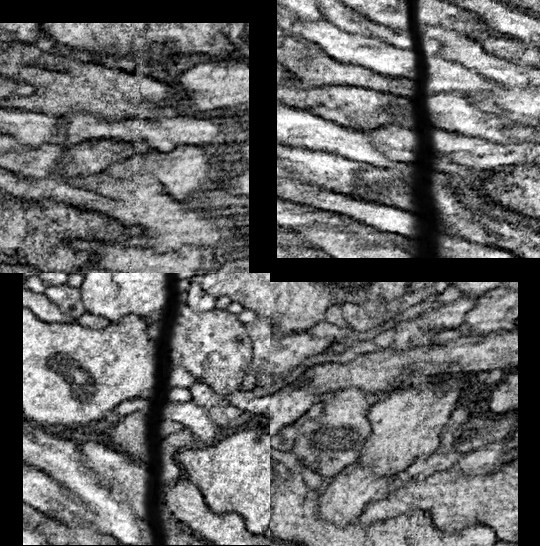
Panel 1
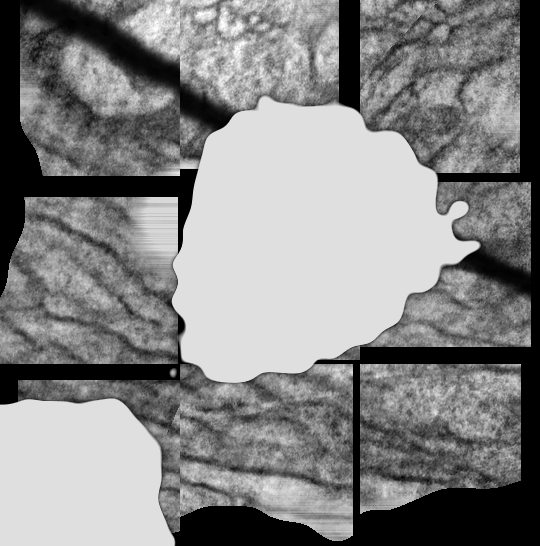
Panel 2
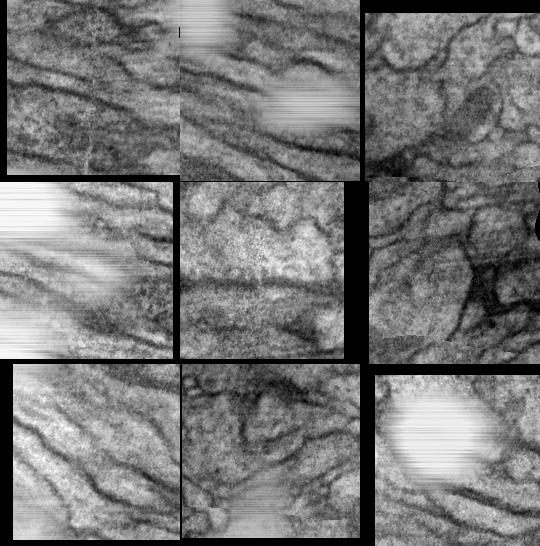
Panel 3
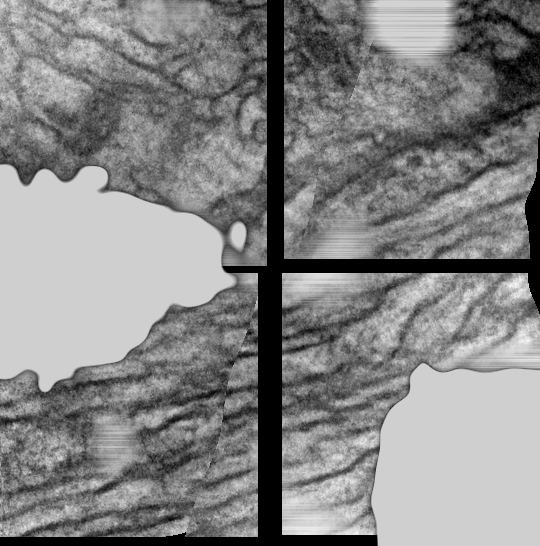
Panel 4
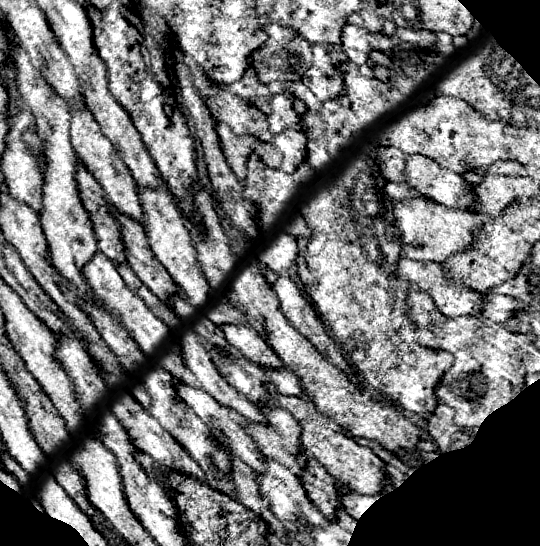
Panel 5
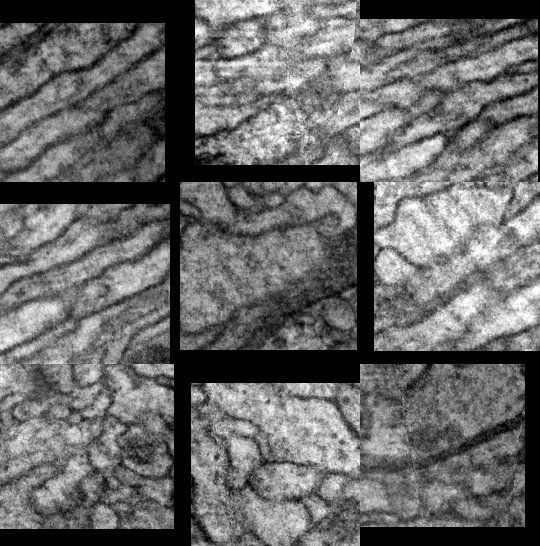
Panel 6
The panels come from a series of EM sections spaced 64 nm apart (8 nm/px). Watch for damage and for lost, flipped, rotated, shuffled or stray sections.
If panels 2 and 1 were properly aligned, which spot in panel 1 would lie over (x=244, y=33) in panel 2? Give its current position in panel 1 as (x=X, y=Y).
(x=213, y=310)

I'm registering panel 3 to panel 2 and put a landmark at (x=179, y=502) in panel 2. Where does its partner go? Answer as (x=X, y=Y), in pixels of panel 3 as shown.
(x=222, y=152)

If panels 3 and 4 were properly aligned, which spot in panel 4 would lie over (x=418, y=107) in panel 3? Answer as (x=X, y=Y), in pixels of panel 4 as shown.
(x=372, y=86)

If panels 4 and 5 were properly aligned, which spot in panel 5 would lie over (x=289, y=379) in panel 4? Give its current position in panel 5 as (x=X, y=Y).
(x=110, y=307)

